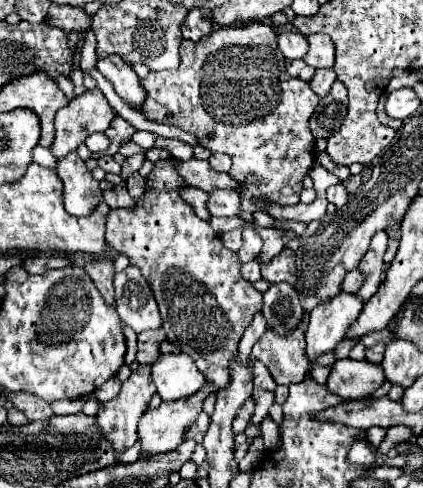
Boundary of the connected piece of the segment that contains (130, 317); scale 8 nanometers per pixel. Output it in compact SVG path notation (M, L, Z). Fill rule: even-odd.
M133 264L115 274L115 308L121 320L135 332L155 330L161 326L153 292L139 268Z

